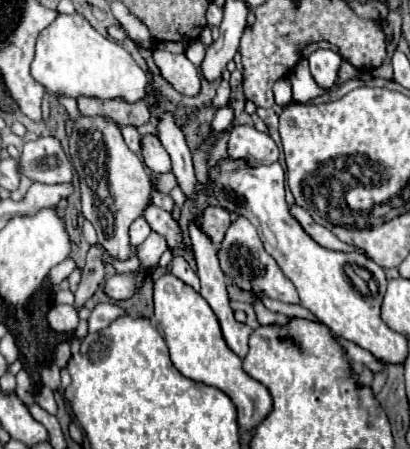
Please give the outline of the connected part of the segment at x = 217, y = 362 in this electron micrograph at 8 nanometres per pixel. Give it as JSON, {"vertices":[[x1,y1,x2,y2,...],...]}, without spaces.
{"vertices":[[174,275,154,281,154,317,164,331,174,367,192,381,202,381,224,391,238,409,238,427,256,429,272,411,270,391,242,369,242,359,226,345,210,305,190,285]]}

